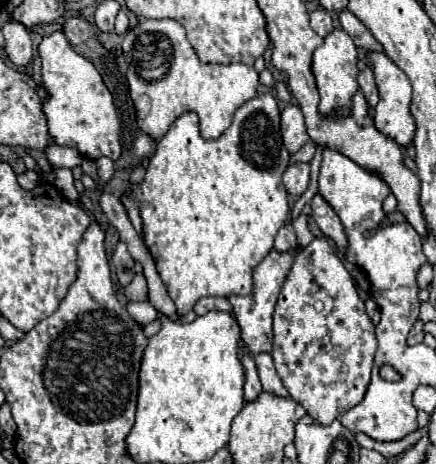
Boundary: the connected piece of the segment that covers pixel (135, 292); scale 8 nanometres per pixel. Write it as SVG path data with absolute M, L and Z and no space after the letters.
M136 274L134 280L126 286L126 298L128 300L146 300L148 298L148 284L142 274Z

